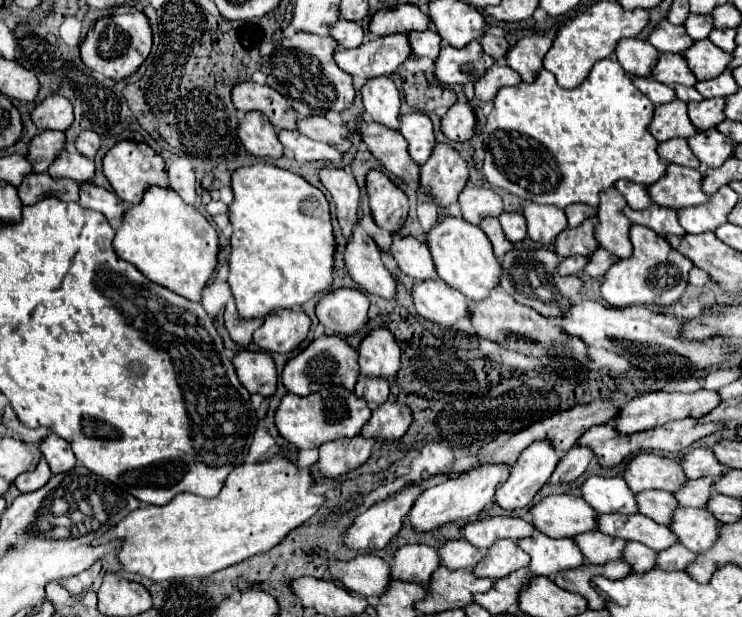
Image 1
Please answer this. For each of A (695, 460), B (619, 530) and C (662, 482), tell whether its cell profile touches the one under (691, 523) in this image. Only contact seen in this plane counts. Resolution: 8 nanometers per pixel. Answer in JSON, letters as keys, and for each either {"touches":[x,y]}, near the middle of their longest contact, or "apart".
{"A":"apart","B":{"touches":[675,533]},"C":"apart"}

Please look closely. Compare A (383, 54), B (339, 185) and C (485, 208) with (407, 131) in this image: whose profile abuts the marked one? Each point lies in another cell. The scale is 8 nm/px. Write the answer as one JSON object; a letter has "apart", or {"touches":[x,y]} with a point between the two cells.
{"A":"apart","B":"apart","C":"apart"}

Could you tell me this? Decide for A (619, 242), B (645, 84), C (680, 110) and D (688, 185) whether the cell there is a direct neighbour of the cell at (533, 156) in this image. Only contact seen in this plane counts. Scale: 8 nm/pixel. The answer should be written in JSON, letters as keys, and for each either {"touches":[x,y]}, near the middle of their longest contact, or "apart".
{"A":{"touches":[601,192]},"B":{"touches":[641,92]},"C":{"touches":[650,123]},"D":{"touches":[660,177]}}

